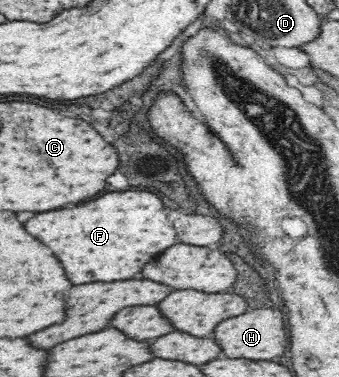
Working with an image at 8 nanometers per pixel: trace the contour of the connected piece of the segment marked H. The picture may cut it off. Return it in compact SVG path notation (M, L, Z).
M260 308L260 310L246 312L242 316L220 322L220 326L214 330L214 338L222 346L222 352L226 358L272 360L276 356L282 356L288 348L288 332L284 326L286 324L284 324L284 316L280 310Z

